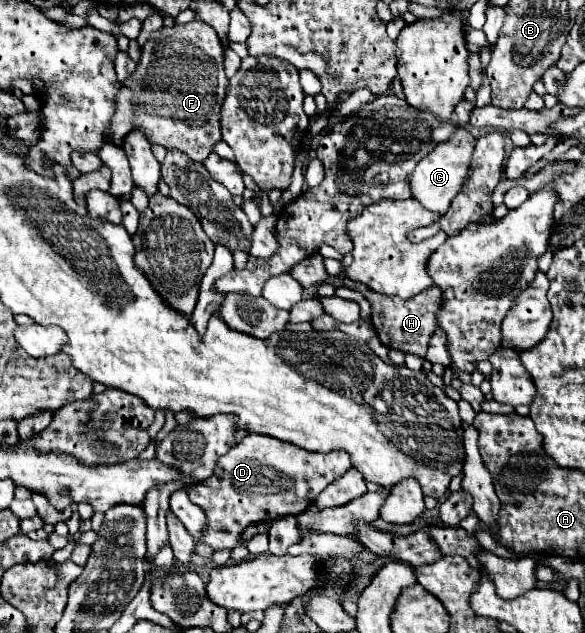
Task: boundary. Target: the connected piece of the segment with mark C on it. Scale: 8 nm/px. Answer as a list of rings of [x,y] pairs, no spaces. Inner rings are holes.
[[[458,127],[455,134],[435,146],[435,150],[431,150],[431,154],[427,154],[419,166],[415,168],[415,172],[411,174],[411,190],[413,190],[413,198],[417,198],[427,210],[445,214],[447,208],[451,206],[451,200],[463,190],[465,182],[471,176],[471,158],[473,158],[473,150],[475,150],[476,139],[469,136],[469,132]]]

